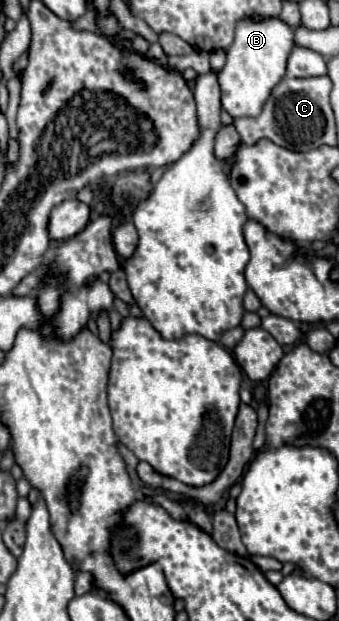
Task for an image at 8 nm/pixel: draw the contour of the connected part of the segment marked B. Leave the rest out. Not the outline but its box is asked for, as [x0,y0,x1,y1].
[218,16,296,118]

